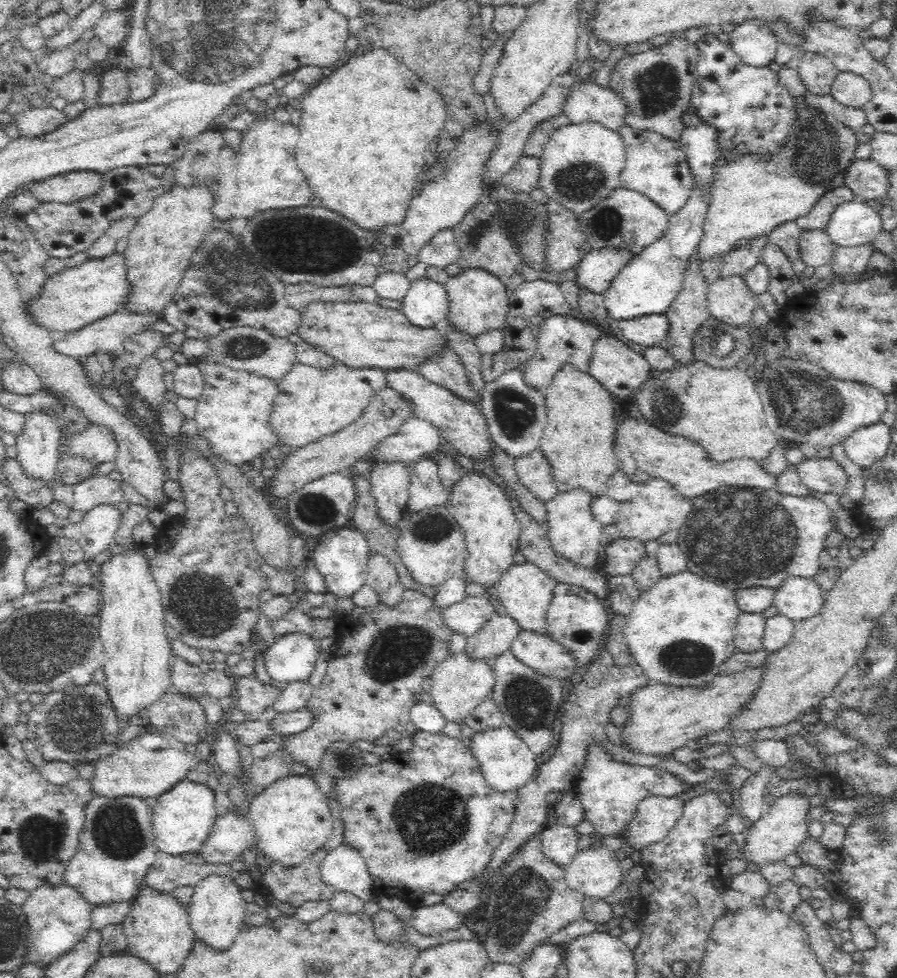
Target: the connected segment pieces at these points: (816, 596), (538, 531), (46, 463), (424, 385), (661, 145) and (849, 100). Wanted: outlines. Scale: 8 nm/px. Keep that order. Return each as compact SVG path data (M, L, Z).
M791 577L777 590L773 605L778 613L800 622L817 616L824 606L825 598L814 577Z
M513 498L514 511L516 511L518 522L521 526L521 532L519 536L519 550L522 552L527 561L536 564L542 570L543 574L549 575L557 584L575 585L582 589L592 593L598 601L606 600L609 598L609 590L607 589L607 580L602 578L600 574L597 574L594 570L589 570L580 564L575 564L572 560L567 560L564 556L561 556L553 547L550 537L548 537L547 529L544 526L540 526L535 520L530 518L530 515L525 511L517 501Z
M44 410L25 414L22 432L16 436L16 457L22 469L50 483L57 468L62 432L55 417Z
M386 370L386 378L387 385L394 387L413 403L414 416L438 427L443 440L453 446L461 456L476 463L486 462L490 468L494 467L498 446L490 436L487 418L480 408L456 398L449 390L428 382L416 370Z
M626 124L620 126L618 132L623 137L626 146L626 166L620 175L620 186L637 190L638 192L646 195L650 200L654 201L664 210L669 216L678 213L682 206L686 204L686 199L692 190L693 180L690 174L686 157L682 153L682 148L679 146L678 141L672 141L662 137L662 134L650 130L639 130L632 128Z
M839 72L832 86L831 96L844 107L860 109L873 98L873 89L862 76Z

